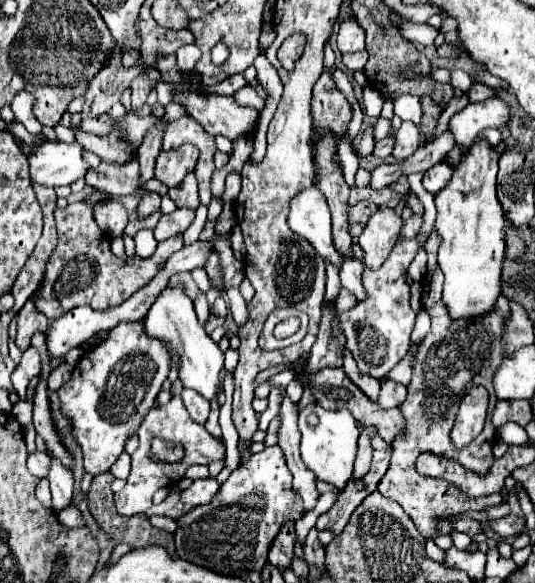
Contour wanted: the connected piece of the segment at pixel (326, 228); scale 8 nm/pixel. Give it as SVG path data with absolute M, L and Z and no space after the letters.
M317 187L301 191L291 203L289 227L293 233L313 245L313 249L331 265L341 267L345 257L335 249L331 239L331 215L327 201Z

